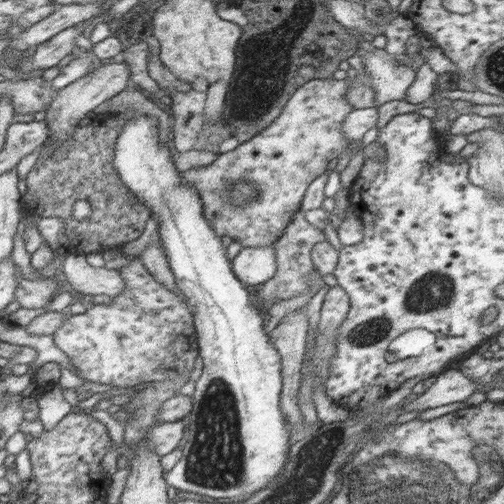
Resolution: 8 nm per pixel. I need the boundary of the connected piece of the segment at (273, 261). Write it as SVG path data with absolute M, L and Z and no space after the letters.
M273 246L242 247L238 255L231 261L236 278L254 289L257 284L270 280L277 271L277 258Z

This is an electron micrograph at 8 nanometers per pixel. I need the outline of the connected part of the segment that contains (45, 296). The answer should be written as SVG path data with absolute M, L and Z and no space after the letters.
M58 275L51 278L44 277L42 281L23 279L15 292L15 300L20 304L20 309L43 308L56 296L59 282L57 277Z

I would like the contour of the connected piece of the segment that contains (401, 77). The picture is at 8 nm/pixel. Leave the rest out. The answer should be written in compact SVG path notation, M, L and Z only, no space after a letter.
M356 49L356 54L362 58L366 74L370 78L370 87L376 98L376 107L388 104L393 100L406 100L408 88L416 80L416 72L412 68L401 66L390 58L386 50L365 52Z

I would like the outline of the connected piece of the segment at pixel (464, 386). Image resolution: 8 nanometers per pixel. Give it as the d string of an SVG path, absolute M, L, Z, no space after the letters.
M451 367L440 373L436 382L413 402L406 403L404 400L403 408L406 412L428 410L428 408L436 408L436 406L444 406L444 404L452 404L452 402L466 402L472 394L476 394L476 392L487 393L487 391L481 389L476 381L468 378L458 368Z

